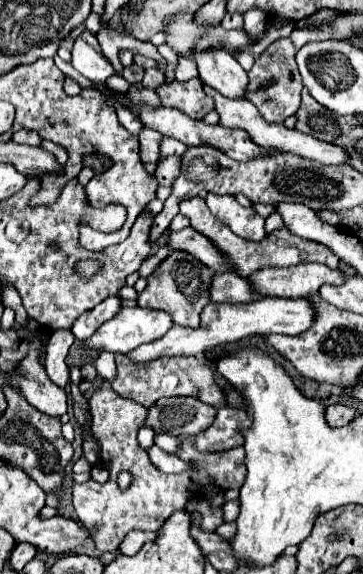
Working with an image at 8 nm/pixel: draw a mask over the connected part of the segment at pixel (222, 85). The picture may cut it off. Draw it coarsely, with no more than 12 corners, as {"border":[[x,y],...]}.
{"border":[[226,48],[192,52],[198,74],[226,98],[244,96],[246,70]]}

